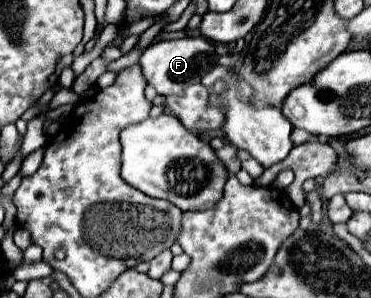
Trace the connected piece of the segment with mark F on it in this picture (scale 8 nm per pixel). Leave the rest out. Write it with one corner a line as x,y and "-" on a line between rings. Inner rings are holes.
188,36
188,38
180,38
180,40
160,40
156,44
150,44
138,64
142,68
142,74
146,78
148,84
154,86
154,90
162,96
170,96
170,94
182,94
184,88
196,84
202,80
204,74
208,74
208,70
212,70
216,66
216,54
214,54
214,44
202,36

